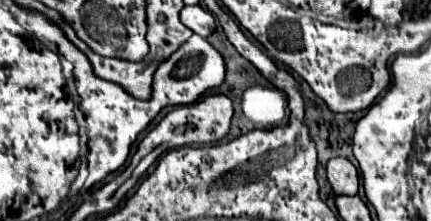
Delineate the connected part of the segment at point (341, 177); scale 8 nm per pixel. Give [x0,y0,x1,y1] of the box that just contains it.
[326,158,358,194]

